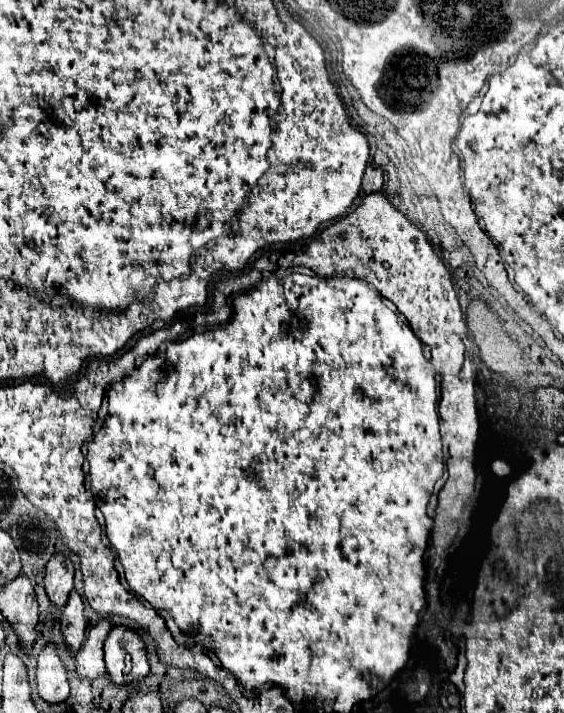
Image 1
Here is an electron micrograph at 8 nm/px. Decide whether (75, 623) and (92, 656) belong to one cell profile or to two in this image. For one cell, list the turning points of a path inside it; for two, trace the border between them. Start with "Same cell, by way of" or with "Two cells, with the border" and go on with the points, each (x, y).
Two cells, with the border (76, 654), (81, 649), (81, 646), (85, 641), (86, 633), (88, 630)

